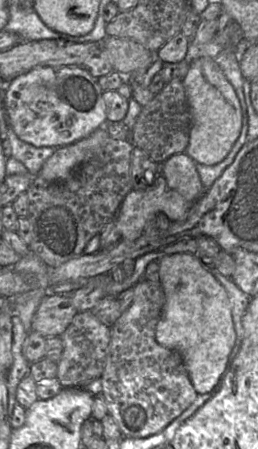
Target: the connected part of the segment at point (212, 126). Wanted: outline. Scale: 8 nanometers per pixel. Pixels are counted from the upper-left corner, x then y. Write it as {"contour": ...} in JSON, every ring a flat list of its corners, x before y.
{"contour":[[201,56,189,64,183,86,191,114,185,153,195,163,215,165,226,157,240,134,242,114,238,97,219,65,208,56]]}

